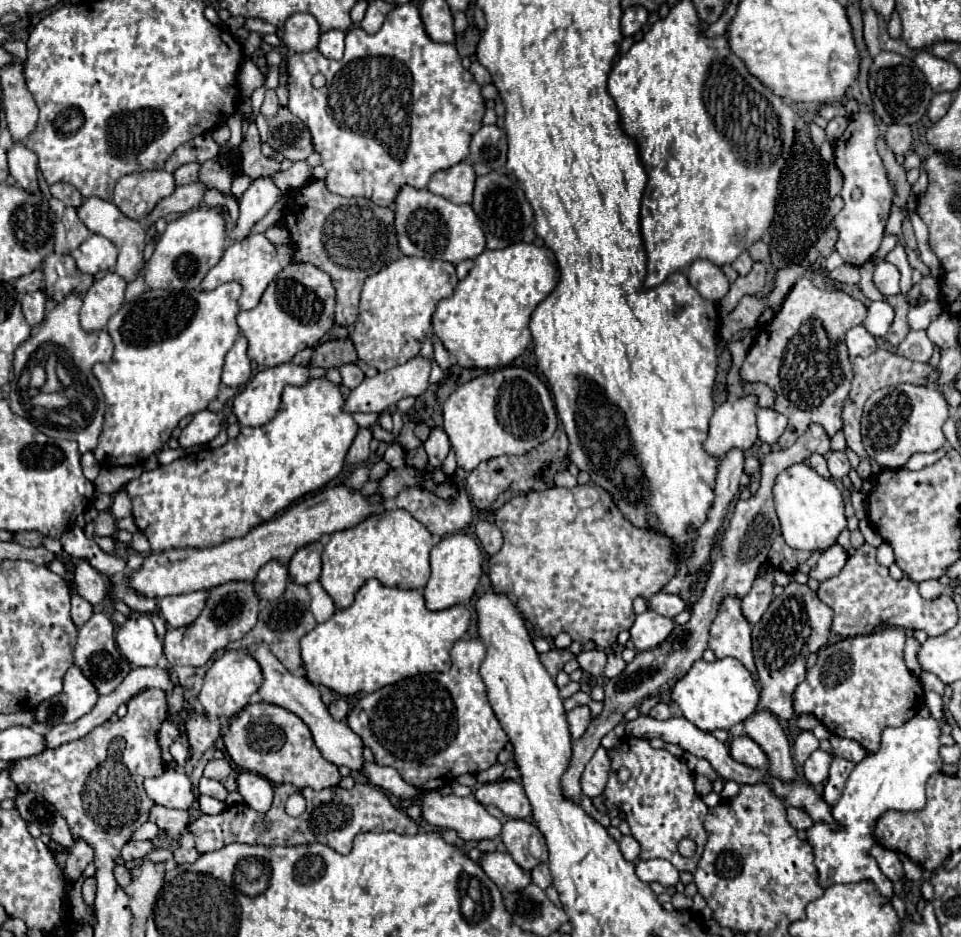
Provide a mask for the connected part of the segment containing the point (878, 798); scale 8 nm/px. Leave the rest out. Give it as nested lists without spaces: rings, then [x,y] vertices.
[[[933,715],[929,717],[913,717],[907,723],[903,723],[901,727],[887,727],[883,731],[881,737],[881,749],[877,753],[867,755],[861,763],[855,765],[855,769],[851,771],[843,795],[839,799],[839,803],[833,807],[833,817],[837,819],[837,823],[845,825],[841,831],[833,831],[827,825],[815,823],[809,831],[807,831],[807,841],[811,843],[811,847],[815,849],[815,865],[819,871],[819,885],[823,889],[827,889],[829,885],[835,885],[839,881],[863,881],[863,879],[871,879],[877,889],[881,891],[883,897],[893,895],[893,883],[881,873],[877,861],[869,855],[869,849],[875,845],[873,839],[873,825],[877,821],[877,817],[881,817],[881,813],[889,811],[889,809],[899,809],[899,811],[917,811],[925,807],[925,783],[933,773],[941,771],[941,755],[939,755],[939,747],[941,747],[941,721],[935,719]]]

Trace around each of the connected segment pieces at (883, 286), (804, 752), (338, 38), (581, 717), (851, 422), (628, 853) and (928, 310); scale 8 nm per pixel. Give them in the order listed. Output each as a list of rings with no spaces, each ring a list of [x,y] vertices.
[[[877,263],[875,275],[873,275],[875,287],[883,293],[883,295],[897,295],[899,293],[899,269],[891,263]]]
[[[803,731],[793,745],[793,757],[797,763],[805,763],[805,759],[819,747],[817,737],[811,731]]]
[[[337,29],[329,33],[321,33],[317,51],[327,59],[341,59],[343,57],[343,39],[345,39],[345,33]]]
[[[575,707],[571,713],[569,713],[569,729],[571,729],[571,735],[573,739],[579,739],[585,729],[589,727],[589,721],[591,721],[591,711],[589,707]]]
[[[877,349],[869,357],[853,357],[851,363],[853,363],[855,379],[851,383],[851,393],[849,393],[849,397],[845,401],[845,409],[843,409],[843,421],[845,421],[843,431],[845,431],[845,437],[847,437],[847,447],[853,453],[857,453],[859,457],[865,457],[865,449],[863,449],[861,433],[859,433],[859,419],[861,419],[861,409],[863,409],[863,403],[867,401],[867,397],[873,391],[877,391],[881,387],[889,387],[889,385],[899,385],[899,383],[925,385],[925,383],[929,383],[937,377],[937,371],[929,363],[917,363],[917,361],[909,361],[905,357],[897,357],[889,349]]]
[[[623,835],[623,839],[619,841],[619,847],[621,847],[621,853],[625,859],[635,861],[639,857],[639,843],[631,835]]]
[[[909,301],[909,303],[911,303],[911,309],[907,313],[907,319],[909,319],[909,327],[915,331],[917,329],[927,331],[929,323],[941,315],[941,307],[937,307],[937,303],[933,303],[933,301],[923,305],[923,307],[917,307],[913,301]]]

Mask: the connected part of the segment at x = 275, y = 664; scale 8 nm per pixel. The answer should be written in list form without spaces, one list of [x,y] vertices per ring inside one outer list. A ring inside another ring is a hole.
[[[259,645],[257,651],[253,653],[253,657],[259,661],[259,665],[263,669],[263,677],[265,677],[265,681],[263,681],[261,689],[259,689],[259,695],[263,697],[263,701],[281,705],[281,707],[289,709],[291,713],[299,715],[303,719],[303,723],[311,729],[311,733],[315,737],[315,743],[317,743],[319,751],[323,753],[323,757],[327,761],[331,761],[335,765],[345,765],[351,771],[361,771],[361,767],[363,767],[363,755],[361,755],[363,741],[361,741],[361,737],[357,737],[349,729],[349,725],[345,721],[333,721],[333,717],[329,717],[329,711],[321,701],[319,687],[313,685],[309,679],[305,679],[301,675],[289,673],[281,665],[281,661],[277,657],[273,657],[273,653],[265,645]]]

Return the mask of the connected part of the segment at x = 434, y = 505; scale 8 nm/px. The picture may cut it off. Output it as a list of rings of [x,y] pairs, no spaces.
[[[407,487],[393,501],[395,507],[407,509],[437,537],[457,533],[473,519],[473,505],[465,489],[459,489],[453,499],[441,499],[421,487]]]

